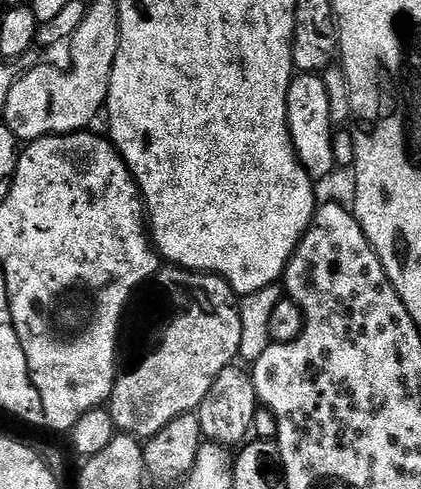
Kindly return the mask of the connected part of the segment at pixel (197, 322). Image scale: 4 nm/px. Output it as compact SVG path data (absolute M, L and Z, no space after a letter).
M180 267L172 272L176 293L187 311L185 320L174 324L164 344L120 378L107 402L116 428L138 439L154 437L172 421L198 410L216 377L234 364L241 352L241 306L228 281L212 273L194 273Z

